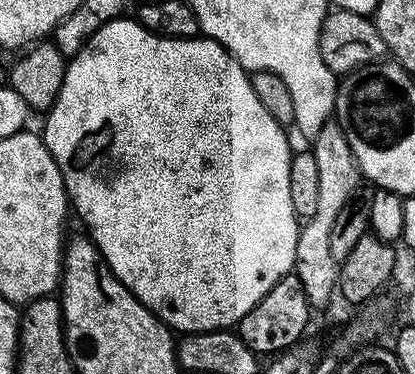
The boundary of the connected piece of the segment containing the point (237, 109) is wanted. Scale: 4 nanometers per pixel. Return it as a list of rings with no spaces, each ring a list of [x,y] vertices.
[[[122,16],[111,20],[107,24],[103,24],[103,28],[99,28],[99,32],[95,32],[95,36],[91,36],[87,40],[87,44],[78,54],[72,55],[68,59],[65,75],[63,76],[63,88],[59,88],[59,96],[52,108],[44,115],[44,118],[45,130],[43,129],[43,137],[45,147],[51,152],[55,164],[59,164],[59,172],[65,181],[65,190],[69,194],[72,213],[74,215],[78,214],[85,221],[84,233],[99,248],[102,263],[107,267],[108,273],[122,282],[170,330],[194,334],[204,330],[224,330],[236,327],[241,318],[247,316],[247,312],[251,312],[251,308],[255,308],[255,304],[259,304],[259,300],[263,300],[263,296],[267,296],[267,292],[271,292],[273,285],[284,274],[290,273],[293,270],[299,223],[295,216],[295,208],[291,208],[291,160],[293,159],[294,151],[292,149],[289,150],[289,138],[285,135],[288,134],[286,127],[280,126],[275,120],[275,116],[271,116],[271,112],[267,112],[267,108],[263,108],[263,104],[259,104],[259,96],[255,96],[255,92],[251,88],[247,71],[215,40],[204,36],[195,38],[163,38],[160,34],[150,34],[147,28],[143,28],[141,23],[132,17]]]

